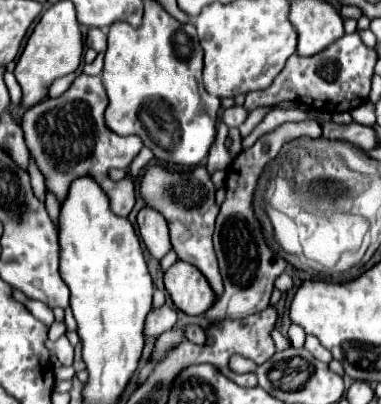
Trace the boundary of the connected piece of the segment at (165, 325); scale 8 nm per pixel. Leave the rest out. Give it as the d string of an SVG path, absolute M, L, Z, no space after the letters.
M162 305L162 307L152 309L148 313L144 333L150 335L150 337L158 337L164 331L170 331L174 327L174 323L176 323L176 309L168 307L168 305Z

